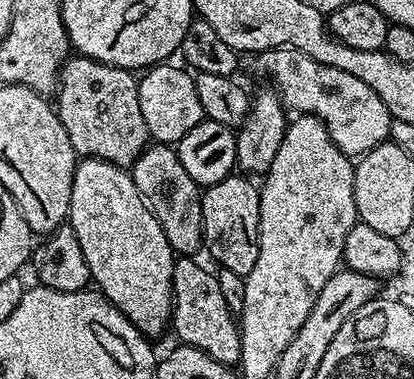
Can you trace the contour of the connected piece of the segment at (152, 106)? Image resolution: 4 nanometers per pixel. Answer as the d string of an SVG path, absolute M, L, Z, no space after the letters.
M173 63L154 65L140 74L137 83L143 123L147 123L149 136L158 145L176 146L191 127L206 120L203 103L199 103L199 94L195 91L194 74L181 69L176 69Z

